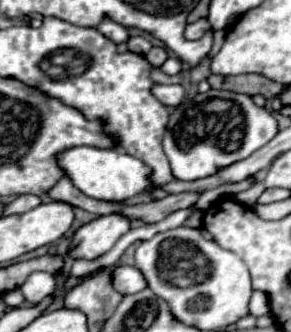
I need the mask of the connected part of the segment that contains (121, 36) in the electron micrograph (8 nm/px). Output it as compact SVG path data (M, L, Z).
M108 18L98 26L98 30L100 30L106 38L110 38L112 42L116 42L116 44L122 44L122 42L128 42L128 40L130 40L128 28L124 28L124 26L120 26L118 22L112 22L112 20L108 20Z

